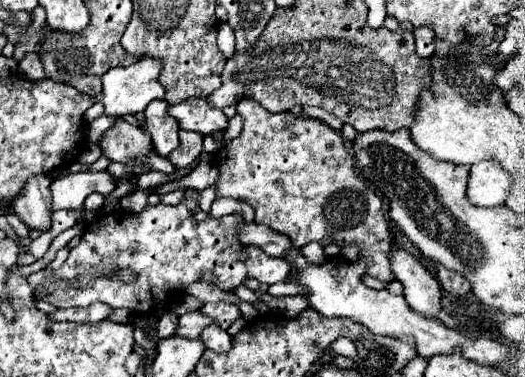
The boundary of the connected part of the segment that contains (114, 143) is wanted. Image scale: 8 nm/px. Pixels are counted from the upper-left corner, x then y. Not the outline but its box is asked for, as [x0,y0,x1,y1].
[101,119,151,165]

